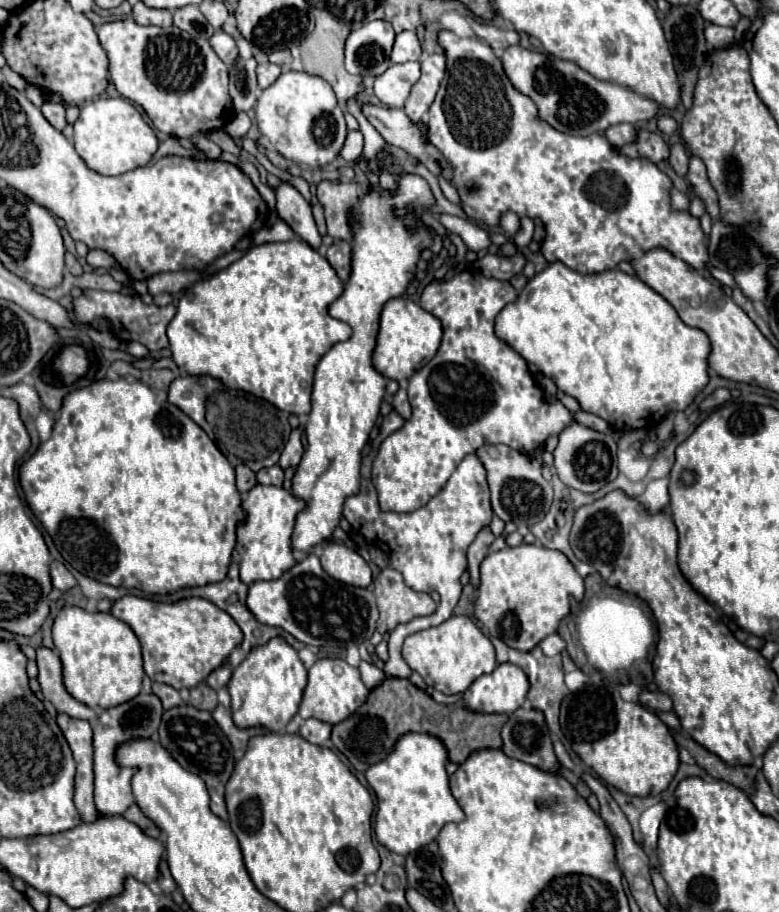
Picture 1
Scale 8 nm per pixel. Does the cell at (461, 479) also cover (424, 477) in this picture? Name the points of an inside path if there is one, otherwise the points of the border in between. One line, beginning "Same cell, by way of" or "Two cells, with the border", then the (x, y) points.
Two cells, with the border (405, 512), (413, 512), (425, 507), (445, 487), (451, 475), (459, 466), (459, 463), (467, 455), (477, 454)

